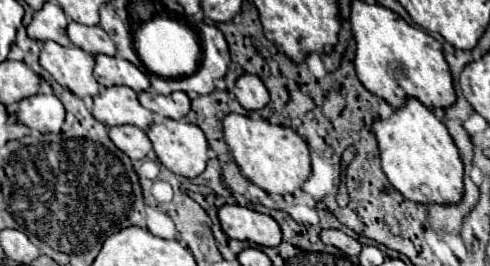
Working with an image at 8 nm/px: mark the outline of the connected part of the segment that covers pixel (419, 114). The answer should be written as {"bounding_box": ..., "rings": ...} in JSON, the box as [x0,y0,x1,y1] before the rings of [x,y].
{"bounding_box":[373,98,463,204],"rings":[[[415,98],[397,108],[389,118],[377,118],[373,132],[379,144],[379,158],[389,182],[407,200],[421,204],[455,204],[463,196],[463,162],[443,122]]]}

